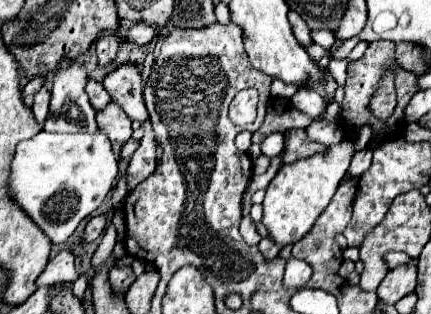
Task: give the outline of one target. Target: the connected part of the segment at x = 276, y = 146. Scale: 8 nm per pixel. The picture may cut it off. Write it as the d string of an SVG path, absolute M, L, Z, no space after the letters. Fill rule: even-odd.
M270 134L260 146L262 146L262 154L274 158L274 156L278 156L282 152L284 138L282 138L282 134Z

